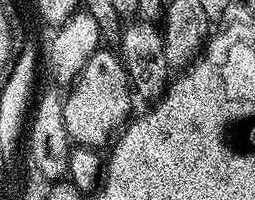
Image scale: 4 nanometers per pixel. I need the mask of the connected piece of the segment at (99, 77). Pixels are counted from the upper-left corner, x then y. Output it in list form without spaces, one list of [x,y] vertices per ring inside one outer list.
[[[100,48],[93,56],[89,56],[89,64],[85,64],[85,68],[79,72],[78,78],[68,90],[63,99],[65,131],[75,146],[103,148],[105,145],[104,147],[106,147],[132,117],[131,98],[133,99],[133,91],[131,81],[127,79],[123,63],[114,49]]]

